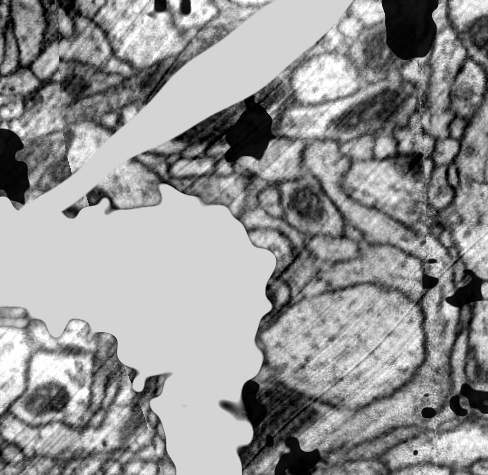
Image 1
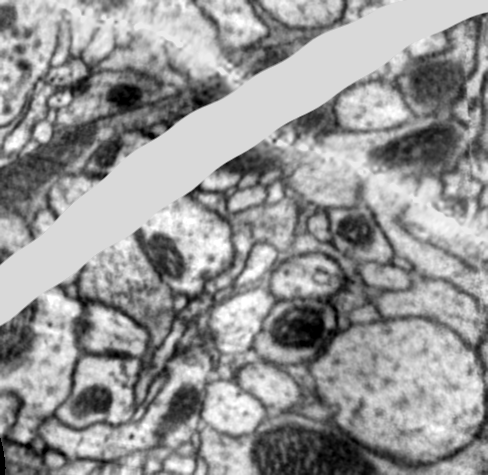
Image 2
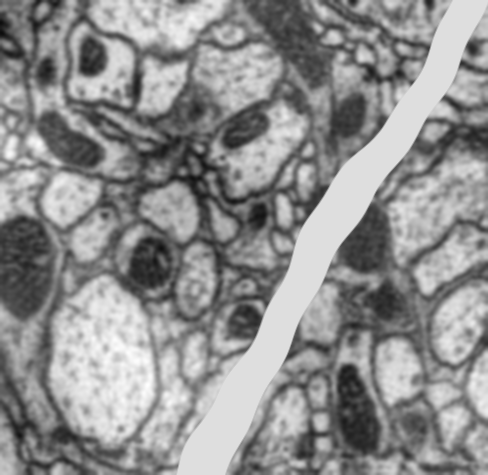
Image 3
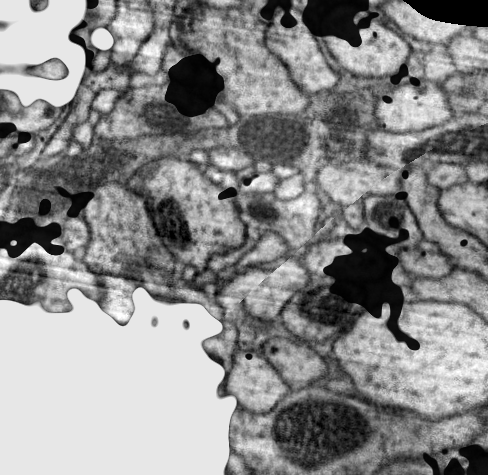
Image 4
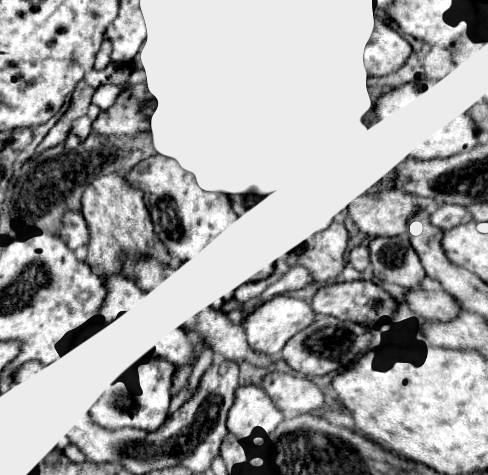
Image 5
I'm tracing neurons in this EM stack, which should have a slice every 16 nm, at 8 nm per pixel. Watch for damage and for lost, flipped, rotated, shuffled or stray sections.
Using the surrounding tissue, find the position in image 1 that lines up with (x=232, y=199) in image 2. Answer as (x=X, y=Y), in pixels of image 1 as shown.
(x=175, y=165)

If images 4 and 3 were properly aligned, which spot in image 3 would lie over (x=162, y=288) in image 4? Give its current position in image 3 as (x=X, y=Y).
(x=181, y=124)

